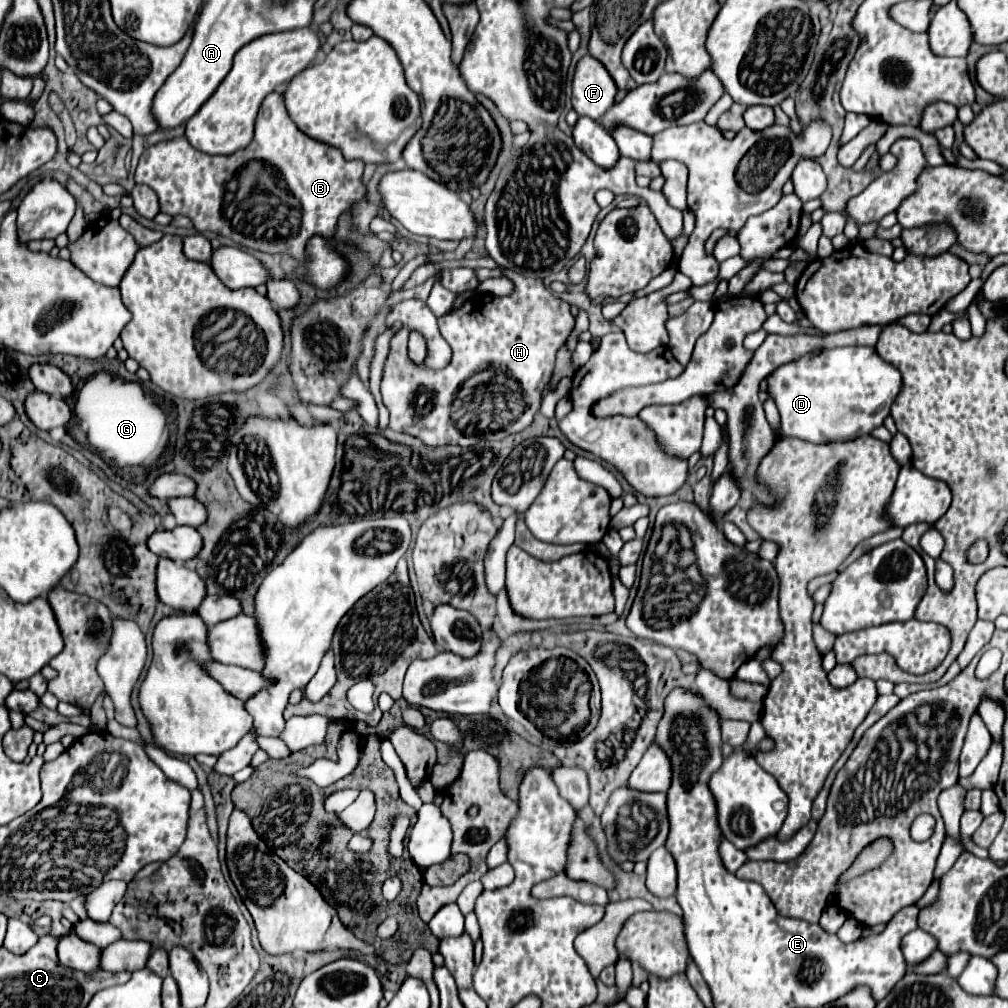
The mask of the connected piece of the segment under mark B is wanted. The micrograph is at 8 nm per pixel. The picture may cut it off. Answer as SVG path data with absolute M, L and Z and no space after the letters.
M274 91L266 97L266 101L262 101L262 109L256 117L254 141L246 149L226 157L214 157L198 153L186 137L164 141L142 153L134 179L136 183L144 183L156 191L162 213L186 215L194 223L196 231L214 231L248 249L264 253L290 253L294 259L302 261L306 241L316 233L332 239L336 221L348 207L354 207L358 229L362 233L368 231L368 225L376 215L376 205L368 205L364 201L366 189L362 185L362 171L362 161L346 161L340 149L302 133L290 119L282 93Z

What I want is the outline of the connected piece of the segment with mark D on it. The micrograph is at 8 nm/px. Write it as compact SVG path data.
M874 347L810 351L768 375L768 391L780 411L780 427L774 429L774 439L796 437L820 445L868 435L890 413L900 383L900 373L880 359Z

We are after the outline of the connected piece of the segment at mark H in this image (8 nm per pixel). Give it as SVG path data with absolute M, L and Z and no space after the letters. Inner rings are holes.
M506 271L506 277L516 285L516 291L512 295L494 297L490 293L476 293L456 311L438 317L440 333L452 347L452 361L448 363L448 367L440 371L428 371L410 365L410 359L406 355L388 355L382 379L382 399L390 411L390 429L420 437L426 445L470 447L480 439L504 439L506 435L518 433L532 423L532 417L540 405L540 393L553 375L556 353L574 329L574 315L570 313L570 303L552 295L542 285L542 279L522 277L520 273L510 271ZM498 371L508 379L508 393L500 391ZM478 373L482 373L482 377L478 377L478 381L470 381L472 385L468 387L468 397L462 399L464 383L468 383L468 379Z

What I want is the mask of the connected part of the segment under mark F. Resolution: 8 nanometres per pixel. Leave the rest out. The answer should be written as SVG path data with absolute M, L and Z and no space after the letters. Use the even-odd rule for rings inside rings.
M590 55L582 57L572 83L574 111L598 121L614 105L616 93L618 87L614 85L614 79L606 67Z

